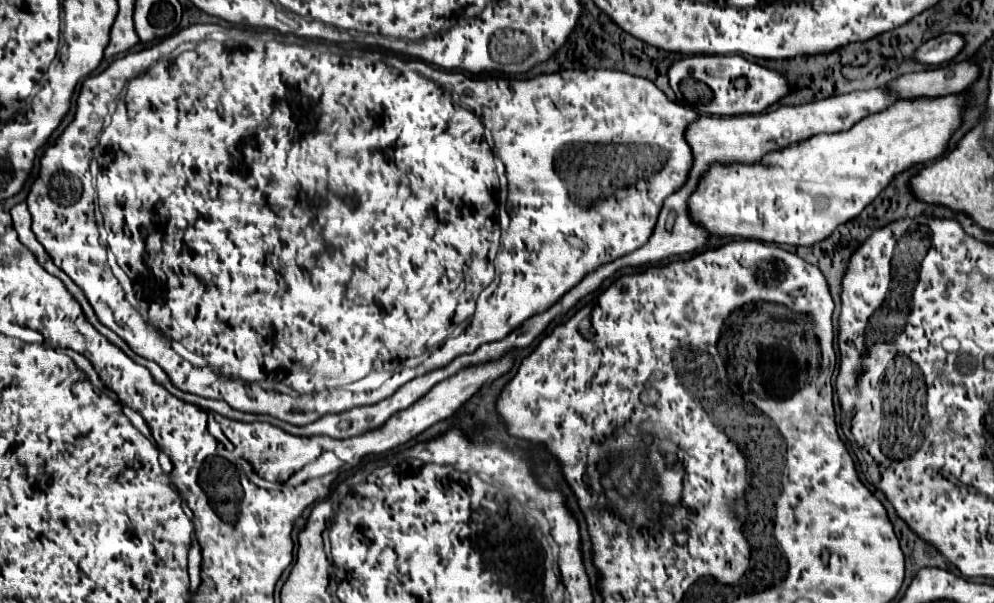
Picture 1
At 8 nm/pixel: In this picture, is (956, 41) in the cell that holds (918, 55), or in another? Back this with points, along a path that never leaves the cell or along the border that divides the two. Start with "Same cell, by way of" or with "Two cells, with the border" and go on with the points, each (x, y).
Same cell, by way of (936, 57)

